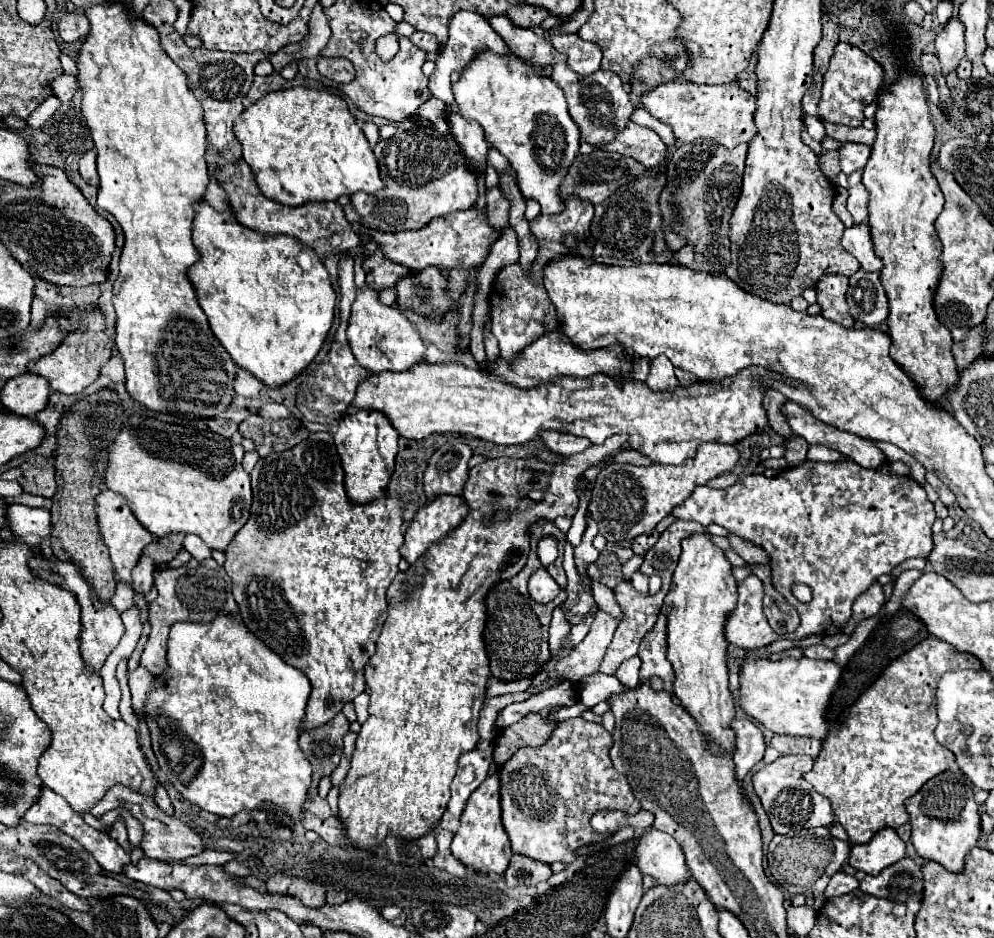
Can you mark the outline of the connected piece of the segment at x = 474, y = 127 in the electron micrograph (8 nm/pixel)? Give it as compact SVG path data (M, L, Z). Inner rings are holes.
M449 114L449 126L469 162L469 168L477 174L483 174L487 168L487 152L489 152L483 128L477 122L465 120L461 114Z

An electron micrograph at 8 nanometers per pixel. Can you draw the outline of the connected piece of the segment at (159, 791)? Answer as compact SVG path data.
M158 783L156 787L155 802L157 802L159 808L161 808L161 810L163 810L167 815L173 816L174 809L170 798L167 791L160 783Z

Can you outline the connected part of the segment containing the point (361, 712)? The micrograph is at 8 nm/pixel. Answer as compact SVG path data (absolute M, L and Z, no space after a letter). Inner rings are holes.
M363 692L363 694L359 694L359 696L355 696L353 698L353 704L355 704L355 712L357 712L357 722L359 724L363 724L365 720L367 720L367 706L369 706L369 694L367 692Z

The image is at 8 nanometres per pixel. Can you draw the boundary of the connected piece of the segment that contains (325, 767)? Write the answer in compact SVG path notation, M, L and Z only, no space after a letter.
M339 712L331 722L319 726L317 730L305 730L299 736L299 746L313 766L313 784L309 800L315 800L321 776L331 774L339 764L343 752L343 736L347 732L349 732L349 720Z

